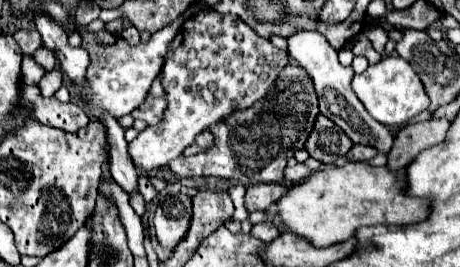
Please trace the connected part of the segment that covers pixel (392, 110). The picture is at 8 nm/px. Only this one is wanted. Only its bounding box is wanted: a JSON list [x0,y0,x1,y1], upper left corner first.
[352,57,428,127]

